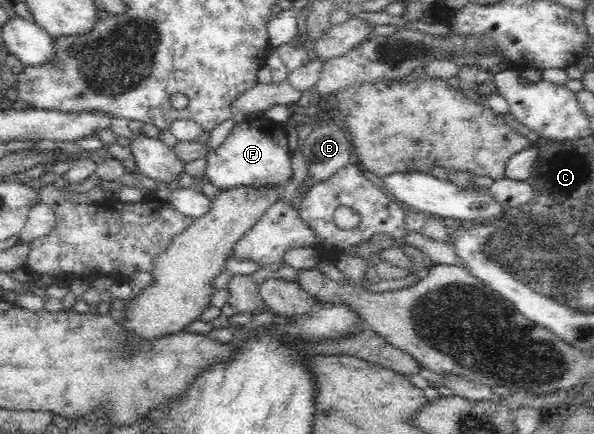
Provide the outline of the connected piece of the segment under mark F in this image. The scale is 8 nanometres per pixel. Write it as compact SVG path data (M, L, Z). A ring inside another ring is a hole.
M249 119L235 122L225 141L206 156L204 175L209 183L220 190L237 185L259 187L259 185L281 185L289 177L291 169L287 137L282 126L265 119Z

